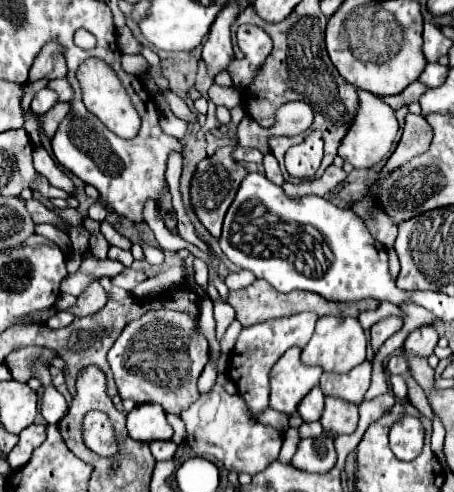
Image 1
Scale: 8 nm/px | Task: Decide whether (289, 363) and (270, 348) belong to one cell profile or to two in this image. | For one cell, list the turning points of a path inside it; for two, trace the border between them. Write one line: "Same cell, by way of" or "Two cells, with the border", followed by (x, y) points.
Two cells, with the border (269, 406), (269, 395), (271, 390), (270, 377), (274, 364), (276, 364), (276, 362), (278, 362), (278, 360), (290, 348), (300, 347), (301, 349)

